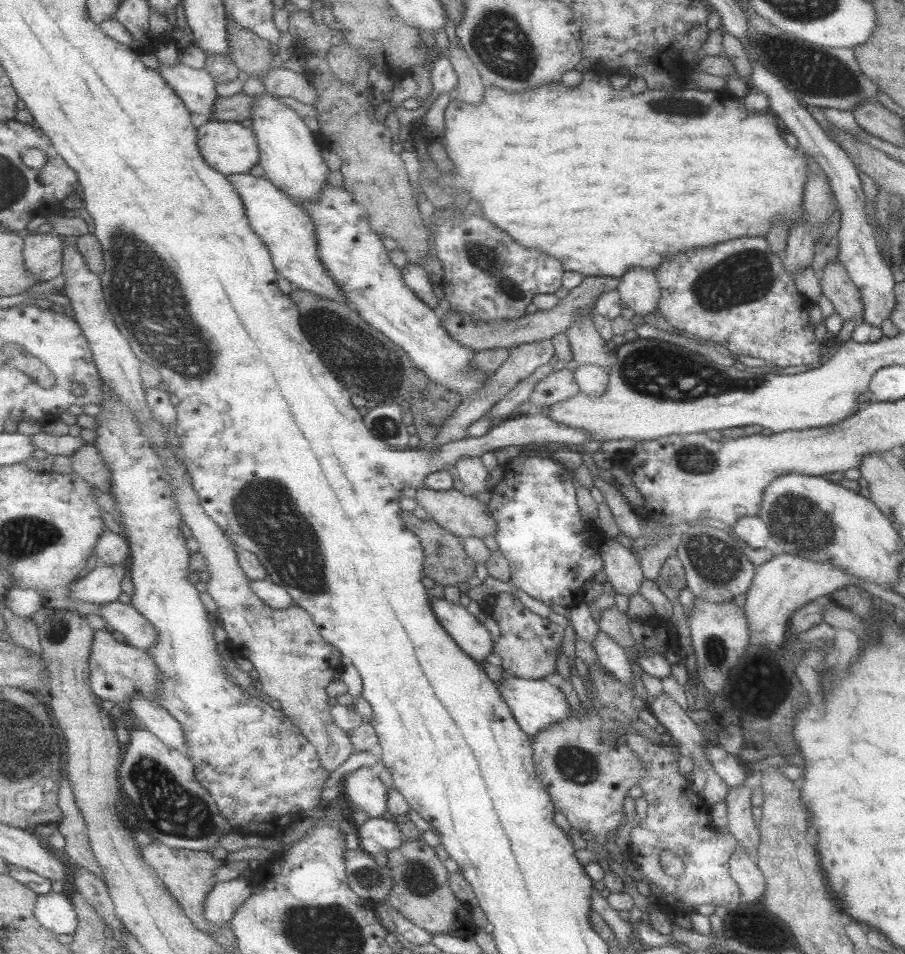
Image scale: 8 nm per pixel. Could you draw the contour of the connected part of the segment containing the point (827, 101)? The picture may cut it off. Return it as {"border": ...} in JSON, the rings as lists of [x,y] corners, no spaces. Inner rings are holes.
{"border":[[[749,11],[747,13],[747,43],[743,45],[744,52],[748,58],[755,58],[757,62],[761,62],[771,74],[775,74],[781,82],[784,83],[785,88],[797,98],[797,101],[805,104],[806,106],[817,106],[823,108],[835,108],[837,110],[847,110],[851,112],[857,104],[873,100],[877,102],[878,88],[875,84],[871,83],[867,77],[861,73],[857,68],[857,62],[853,58],[853,52],[849,48],[837,48],[833,50],[833,54],[829,54],[827,50],[831,48],[821,48],[815,44],[807,44],[803,40],[797,40],[789,33],[783,33],[778,28],[775,28],[770,22],[761,18],[756,12]]]}

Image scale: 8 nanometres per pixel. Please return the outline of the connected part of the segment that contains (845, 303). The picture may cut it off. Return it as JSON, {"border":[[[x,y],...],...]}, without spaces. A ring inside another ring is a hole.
{"border":[[[837,260],[829,261],[818,277],[820,292],[831,302],[841,320],[861,322],[864,304],[843,265]]]}

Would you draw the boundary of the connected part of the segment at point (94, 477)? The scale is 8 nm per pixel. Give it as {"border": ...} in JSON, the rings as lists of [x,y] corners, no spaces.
{"border":[[[96,445],[81,447],[71,459],[73,472],[81,476],[83,483],[109,492],[112,487],[112,470]]]}

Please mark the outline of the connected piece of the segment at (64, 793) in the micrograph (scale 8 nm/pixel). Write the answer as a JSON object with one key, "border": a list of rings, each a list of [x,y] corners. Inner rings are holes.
{"border":[[[68,773],[63,775],[58,792],[59,807],[63,809],[64,814],[63,820],[58,822],[58,830],[66,843],[62,852],[73,862],[79,863],[83,868],[87,867],[97,876],[104,878],[102,868],[94,857],[95,853],[91,848],[87,823],[77,805],[74,788]]]}

